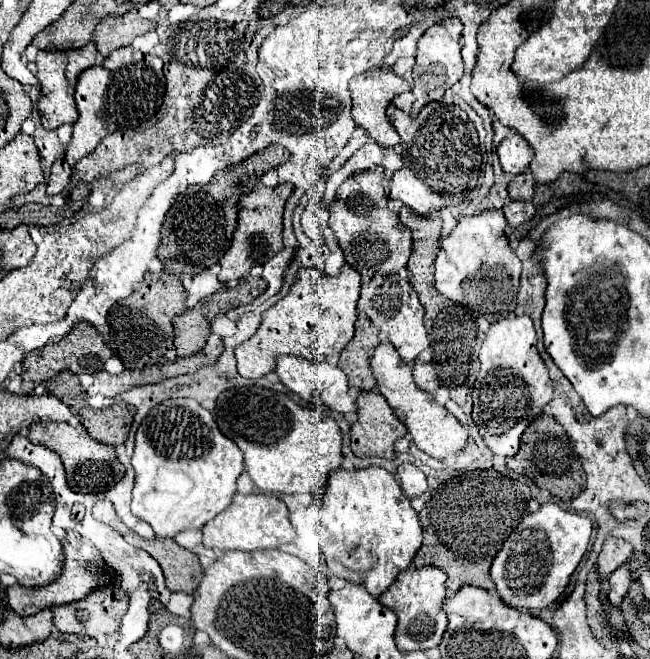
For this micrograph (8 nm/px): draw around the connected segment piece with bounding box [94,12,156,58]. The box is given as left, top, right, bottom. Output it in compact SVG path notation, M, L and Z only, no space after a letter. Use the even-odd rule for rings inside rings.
M128 12L124 18L106 16L94 30L94 42L98 52L106 58L116 48L128 46L138 34L154 30L154 26L156 26L154 22L142 20L136 12Z

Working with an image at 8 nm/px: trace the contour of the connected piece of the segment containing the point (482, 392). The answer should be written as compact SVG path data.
M516 316L516 318L504 318L498 320L490 326L490 330L486 332L486 340L482 342L480 348L480 362L482 368L478 372L478 378L474 382L474 390L472 390L472 398L474 404L490 404L490 408L482 408L482 410L490 410L490 414L494 412L520 412L520 414L542 414L542 408L552 400L552 380L548 376L548 368L544 364L544 360L540 358L538 350L536 350L536 330L534 324L530 320L530 316Z

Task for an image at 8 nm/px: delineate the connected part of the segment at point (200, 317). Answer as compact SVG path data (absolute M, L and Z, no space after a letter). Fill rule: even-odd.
M190 309L184 314L178 314L174 318L174 346L177 356L198 354L210 335L209 328L210 322L198 309Z

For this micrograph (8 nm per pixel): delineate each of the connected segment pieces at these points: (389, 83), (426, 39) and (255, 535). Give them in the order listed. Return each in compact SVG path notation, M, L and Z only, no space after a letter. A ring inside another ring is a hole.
M370 70L364 72L360 76L354 76L350 80L350 92L352 92L352 118L358 126L366 128L366 132L382 146L382 148L394 148L400 142L398 132L394 130L394 126L388 122L386 118L386 108L392 104L392 100L402 94L408 92L410 84L396 76L392 70Z
M446 18L438 24L434 24L432 28L428 28L424 32L424 36L420 38L416 64L414 64L414 86L412 86L412 94L416 96L416 102L410 110L410 116L418 116L422 106L426 106L428 102L440 102L444 92L448 88L452 88L452 84L456 84L462 78L464 64L460 58L460 44L458 44L460 32L462 32L460 20Z
M236 494L228 510L210 520L204 528L204 546L220 550L262 550L278 548L296 538L296 532L288 520L288 508L272 494Z

